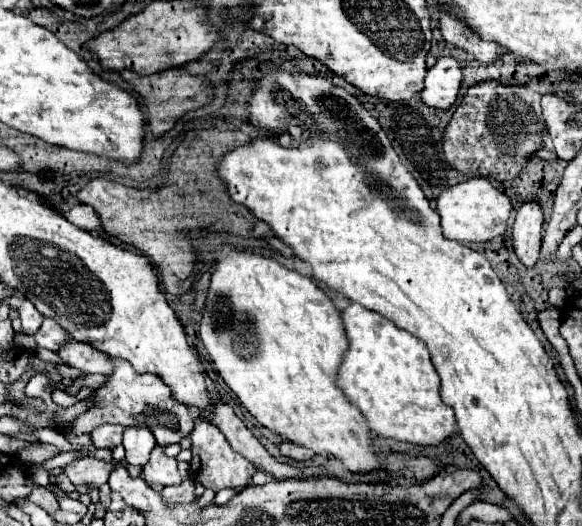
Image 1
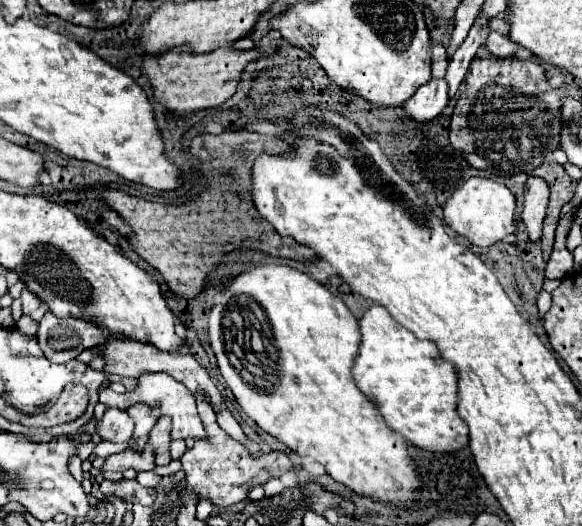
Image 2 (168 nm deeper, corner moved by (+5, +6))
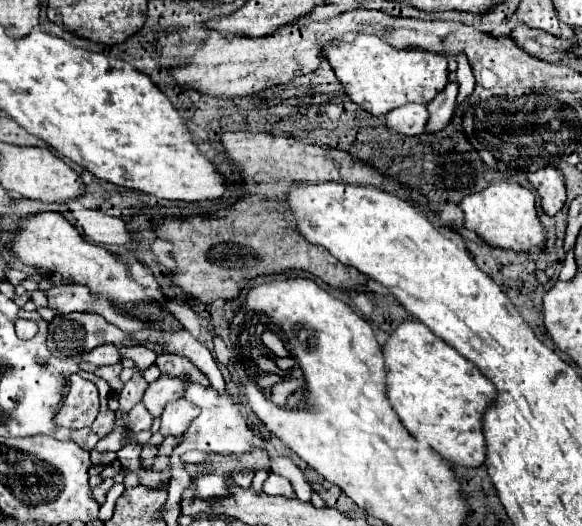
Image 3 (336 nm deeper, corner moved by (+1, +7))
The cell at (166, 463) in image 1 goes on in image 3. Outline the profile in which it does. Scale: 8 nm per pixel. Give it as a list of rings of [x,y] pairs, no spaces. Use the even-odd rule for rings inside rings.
[[[186,398],[168,402],[164,412],[162,412],[160,434],[164,434],[164,436],[182,436],[186,432],[186,428],[190,426],[190,422],[198,414],[200,414],[200,408]]]

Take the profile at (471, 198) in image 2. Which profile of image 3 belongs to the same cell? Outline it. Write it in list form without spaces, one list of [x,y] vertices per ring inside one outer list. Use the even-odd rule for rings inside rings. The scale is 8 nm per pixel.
[[[490,184],[486,190],[466,196],[460,202],[460,208],[464,210],[464,226],[476,232],[490,246],[514,252],[532,252],[546,242],[546,230],[536,212],[536,198],[520,184]]]

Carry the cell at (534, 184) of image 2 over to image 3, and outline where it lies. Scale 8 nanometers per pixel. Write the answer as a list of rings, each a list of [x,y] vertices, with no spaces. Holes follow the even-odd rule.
[[[548,166],[542,170],[530,172],[528,180],[542,198],[542,210],[554,216],[566,202],[566,186],[564,186],[562,172],[554,166]]]

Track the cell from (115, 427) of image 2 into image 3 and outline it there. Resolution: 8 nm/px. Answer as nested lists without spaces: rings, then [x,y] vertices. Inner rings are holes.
[[[138,402],[130,412],[128,412],[128,422],[130,422],[130,428],[134,430],[134,432],[142,432],[142,430],[150,430],[150,426],[152,426],[152,414],[144,408],[144,404],[142,402]]]

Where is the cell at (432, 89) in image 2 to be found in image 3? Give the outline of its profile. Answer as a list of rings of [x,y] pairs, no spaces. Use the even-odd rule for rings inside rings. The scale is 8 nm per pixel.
[[[404,104],[404,106],[388,112],[384,118],[386,128],[404,138],[422,134],[426,122],[428,122],[428,110],[422,104]]]

